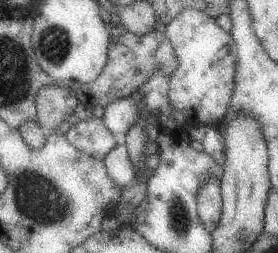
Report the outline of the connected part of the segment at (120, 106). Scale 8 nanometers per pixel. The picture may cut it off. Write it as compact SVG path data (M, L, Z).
M125 97L104 107L102 120L116 138L117 144L124 144L126 132L138 121L139 107L132 97Z

